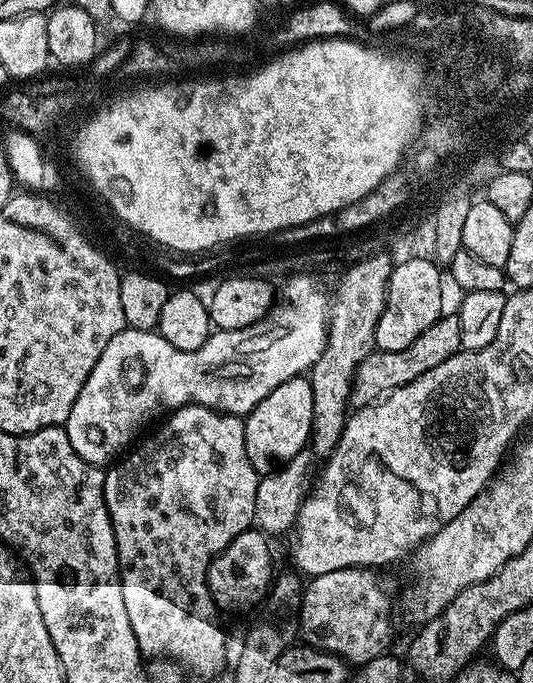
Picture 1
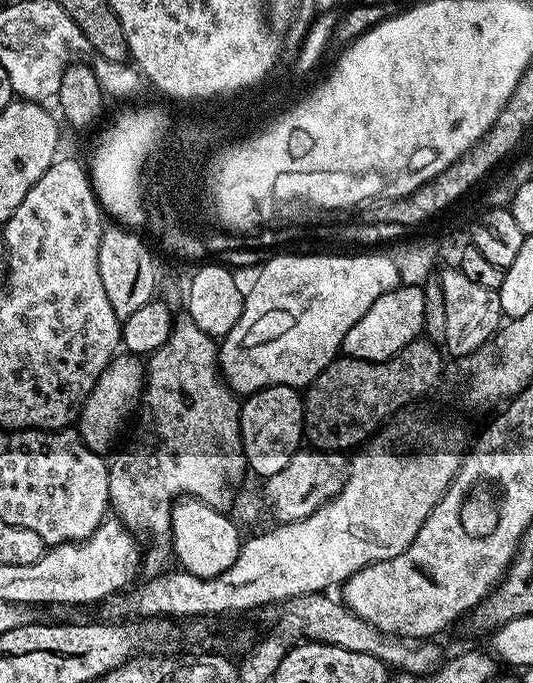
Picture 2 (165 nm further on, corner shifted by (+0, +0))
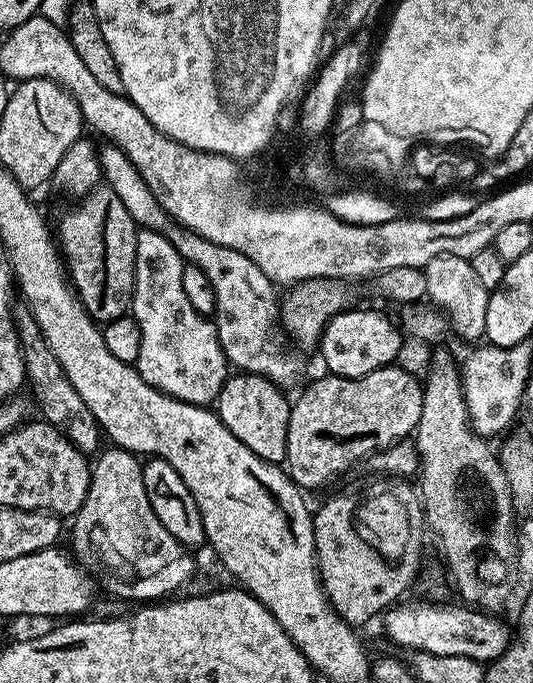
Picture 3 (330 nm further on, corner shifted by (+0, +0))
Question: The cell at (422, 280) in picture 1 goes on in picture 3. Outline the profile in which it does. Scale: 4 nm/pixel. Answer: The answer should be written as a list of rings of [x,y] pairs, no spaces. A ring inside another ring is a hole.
[[[356,308],[353,312],[345,310],[331,316],[318,345],[318,353],[328,367],[325,369],[334,376],[362,378],[374,370],[389,367],[406,343],[401,329],[393,321],[392,324],[382,313],[371,312],[368,308]]]

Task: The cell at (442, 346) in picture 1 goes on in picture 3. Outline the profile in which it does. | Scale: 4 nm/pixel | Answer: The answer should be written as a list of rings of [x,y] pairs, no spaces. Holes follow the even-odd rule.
[[[396,367],[379,368],[362,378],[324,374],[321,380],[314,381],[294,400],[286,434],[284,464],[289,478],[301,490],[320,488],[327,480],[332,480],[354,467],[359,460],[367,461],[377,452],[415,433],[418,418],[422,418],[424,390],[419,379],[415,380],[406,369]]]

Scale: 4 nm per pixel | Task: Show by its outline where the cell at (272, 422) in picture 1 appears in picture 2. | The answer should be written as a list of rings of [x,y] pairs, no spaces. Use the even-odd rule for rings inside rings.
[[[285,384],[263,388],[243,397],[240,405],[240,437],[247,467],[266,478],[278,474],[290,458],[300,451],[304,434],[304,396]]]

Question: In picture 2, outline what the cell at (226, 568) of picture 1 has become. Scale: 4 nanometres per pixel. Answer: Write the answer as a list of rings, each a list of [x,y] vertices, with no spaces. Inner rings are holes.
[[[191,498],[175,501],[172,506],[171,542],[175,563],[183,571],[198,574],[200,578],[214,578],[222,574],[222,570],[234,566],[240,553],[242,535],[236,527],[237,523],[227,511],[211,508],[206,502]]]

